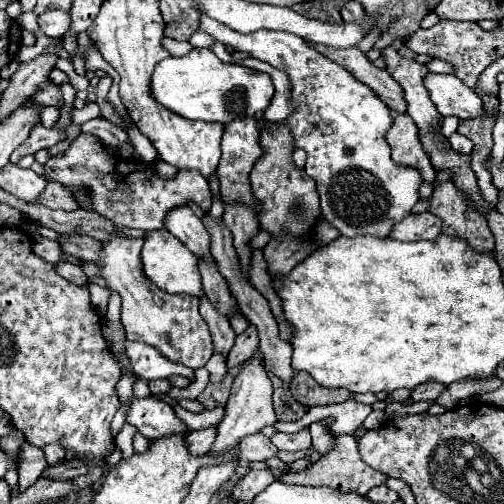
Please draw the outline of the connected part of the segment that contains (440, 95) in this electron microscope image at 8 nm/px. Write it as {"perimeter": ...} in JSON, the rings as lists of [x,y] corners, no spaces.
{"perimeter":[[[427,73],[425,87],[429,89],[431,99],[443,117],[447,115],[455,115],[459,119],[487,117],[487,111],[479,95],[455,75]]]}

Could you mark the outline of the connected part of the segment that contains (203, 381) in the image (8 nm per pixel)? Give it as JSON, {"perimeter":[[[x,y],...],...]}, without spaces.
{"perimeter":[[[197,369],[195,375],[198,375],[198,378],[188,387],[185,389],[171,387],[167,393],[158,395],[158,400],[163,400],[163,398],[167,396],[176,400],[196,399],[207,386],[207,371],[205,371],[205,369]]]}

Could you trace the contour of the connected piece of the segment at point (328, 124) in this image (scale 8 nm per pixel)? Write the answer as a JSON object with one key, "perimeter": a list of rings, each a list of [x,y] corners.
{"perimeter":[[[205,15],[199,21],[199,31],[205,31],[215,41],[223,43],[225,47],[231,47],[233,51],[247,53],[249,57],[255,57],[259,61],[269,63],[271,67],[285,71],[291,81],[291,93],[289,103],[293,107],[293,113],[277,121],[275,125],[283,125],[293,135],[293,145],[303,149],[307,153],[307,175],[311,175],[317,181],[317,191],[321,197],[321,211],[323,217],[341,231],[345,237],[359,237],[359,235],[371,235],[371,237],[387,237],[395,223],[399,223],[403,217],[407,217],[413,209],[413,205],[419,199],[419,187],[421,179],[419,173],[415,173],[411,167],[397,165],[391,159],[389,143],[385,141],[387,131],[391,129],[393,117],[391,109],[359,79],[355,79],[345,67],[333,63],[325,55],[321,55],[317,49],[307,45],[297,35],[287,35],[285,31],[255,31],[249,35],[241,35],[233,31],[231,27],[207,19]]]}

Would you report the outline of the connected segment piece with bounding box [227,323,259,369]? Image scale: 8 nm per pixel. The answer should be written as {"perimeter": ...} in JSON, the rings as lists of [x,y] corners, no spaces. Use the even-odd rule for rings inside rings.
{"perimeter":[[[249,323],[249,327],[237,335],[235,339],[235,345],[227,357],[227,367],[233,369],[233,367],[239,367],[243,361],[247,361],[253,351],[259,347],[259,335],[257,335],[257,329],[253,323]]]}

